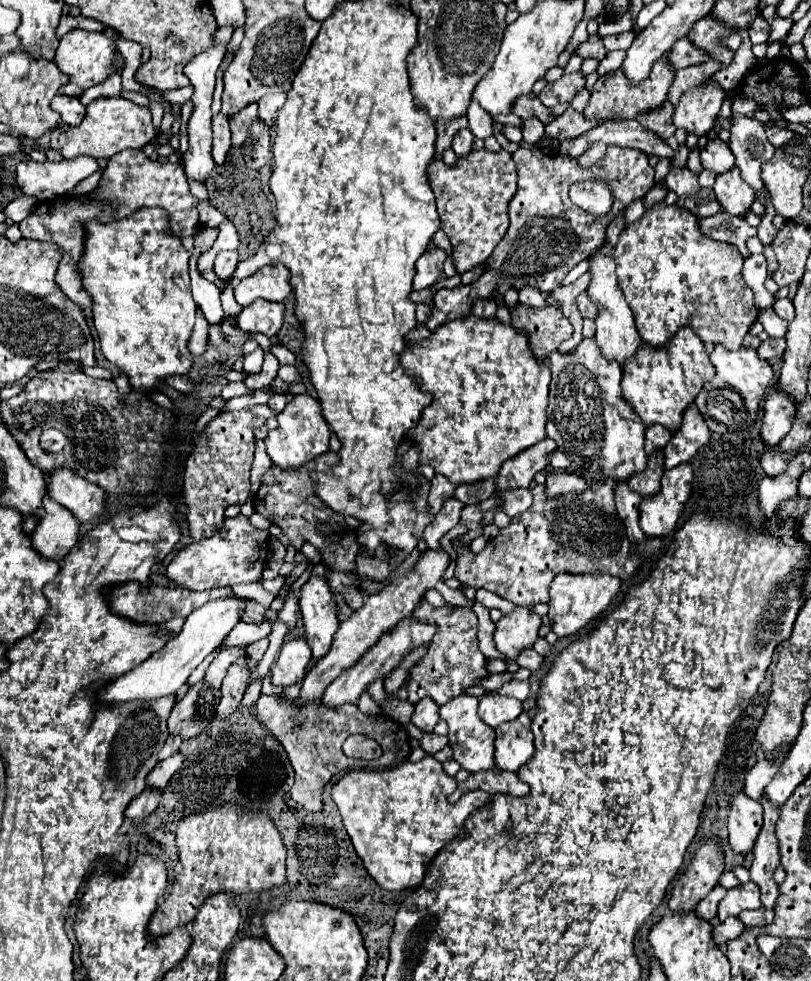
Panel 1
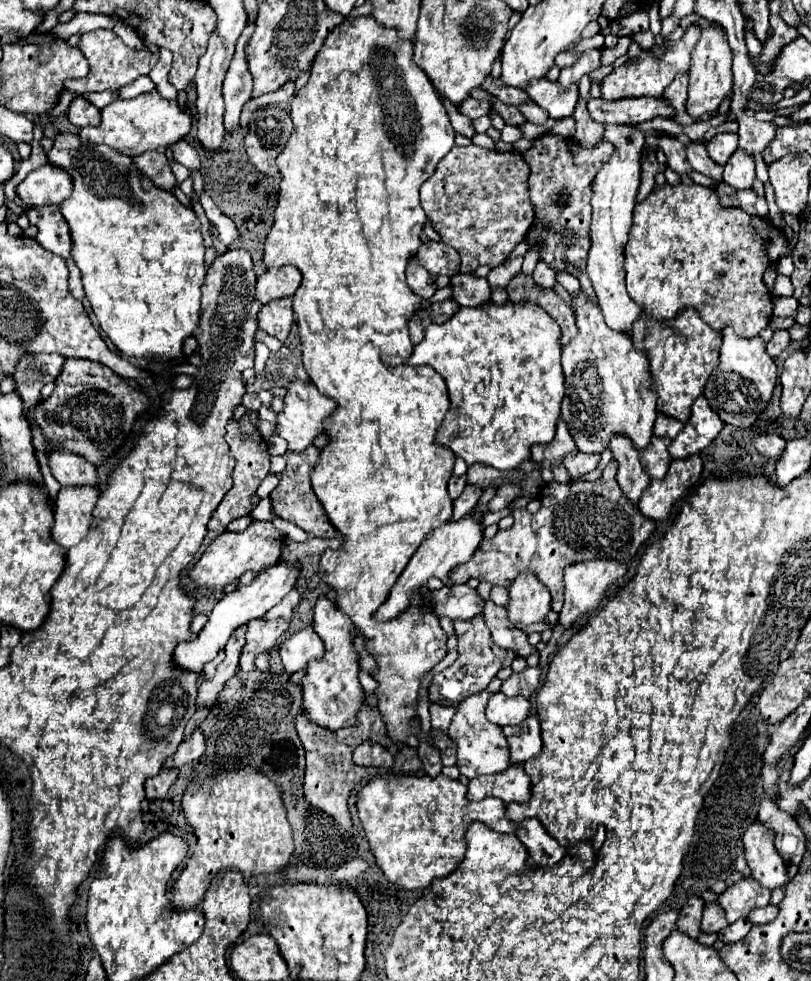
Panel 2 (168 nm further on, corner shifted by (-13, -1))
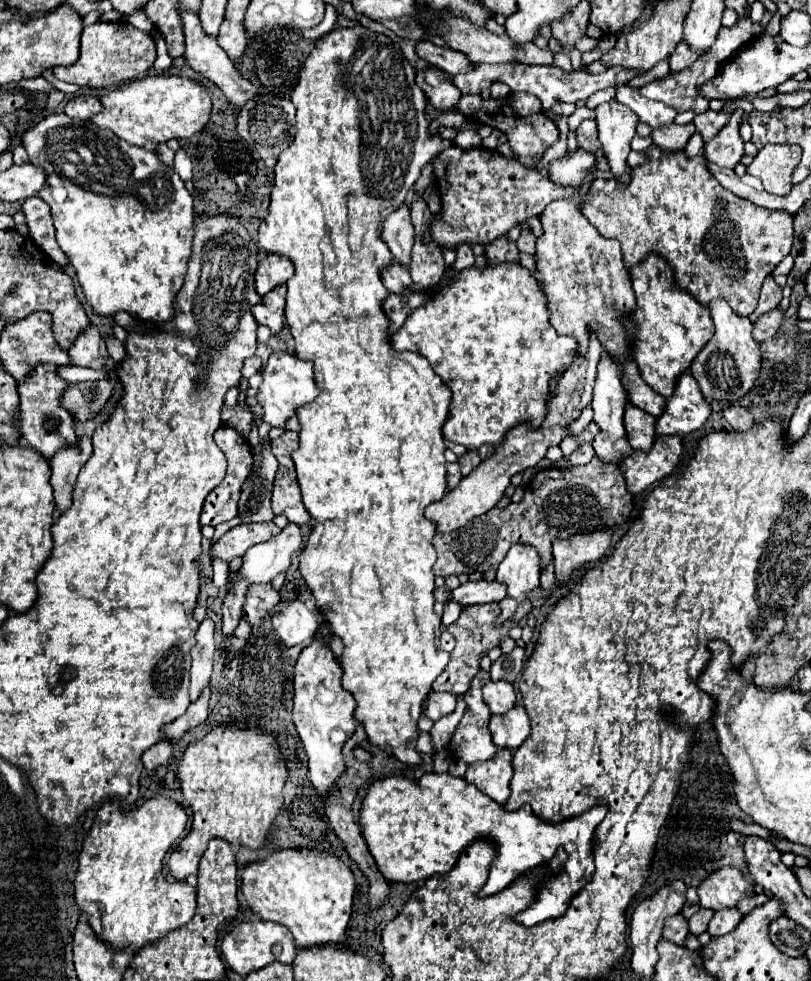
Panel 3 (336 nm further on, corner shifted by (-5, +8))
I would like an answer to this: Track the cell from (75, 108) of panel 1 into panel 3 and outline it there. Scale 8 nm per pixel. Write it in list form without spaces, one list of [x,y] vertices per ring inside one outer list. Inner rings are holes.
[[[78,95],[78,97],[72,97],[66,103],[64,113],[68,117],[74,117],[74,119],[90,119],[100,109],[102,109],[102,105],[100,105],[98,97],[94,97],[94,95]]]

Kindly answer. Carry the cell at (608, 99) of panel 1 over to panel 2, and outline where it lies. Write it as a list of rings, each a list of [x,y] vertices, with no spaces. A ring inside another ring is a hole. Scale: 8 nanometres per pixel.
[[[688,26],[684,30],[684,36],[674,42],[672,46],[666,48],[666,52],[656,58],[656,56],[638,56],[632,58],[630,62],[622,64],[620,68],[612,70],[604,80],[602,80],[602,98],[606,100],[620,100],[624,96],[660,96],[664,92],[664,88],[674,80],[676,72],[688,72],[690,68],[690,60],[692,60],[692,48],[696,46],[696,40],[700,38],[702,28],[700,26]]]

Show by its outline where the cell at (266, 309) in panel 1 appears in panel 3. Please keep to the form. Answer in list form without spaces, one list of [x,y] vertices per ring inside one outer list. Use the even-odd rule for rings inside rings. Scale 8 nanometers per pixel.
[[[278,285],[270,293],[262,297],[262,303],[252,307],[252,315],[260,325],[270,327],[270,331],[276,335],[284,327],[284,297],[286,297],[286,285]]]

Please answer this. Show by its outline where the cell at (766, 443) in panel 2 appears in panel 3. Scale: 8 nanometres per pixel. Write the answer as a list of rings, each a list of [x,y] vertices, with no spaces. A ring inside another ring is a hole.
[[[728,407],[728,409],[724,409],[724,419],[736,431],[748,431],[748,429],[754,427],[752,413],[748,409],[742,409],[742,407]]]

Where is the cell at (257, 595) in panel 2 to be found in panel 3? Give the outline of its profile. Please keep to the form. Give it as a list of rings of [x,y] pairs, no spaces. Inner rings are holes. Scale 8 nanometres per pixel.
[[[288,523],[280,535],[270,539],[268,543],[252,545],[246,555],[242,567],[236,571],[236,579],[248,579],[250,585],[270,585],[276,575],[286,573],[292,561],[292,553],[298,551],[302,543],[302,535],[298,525]]]

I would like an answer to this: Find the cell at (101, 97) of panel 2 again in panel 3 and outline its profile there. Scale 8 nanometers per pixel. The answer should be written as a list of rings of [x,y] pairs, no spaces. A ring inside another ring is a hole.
[[[36,77],[36,79],[28,79],[28,81],[22,81],[20,85],[16,85],[20,89],[28,89],[32,93],[52,93],[54,87],[50,81],[46,81],[44,77]]]

